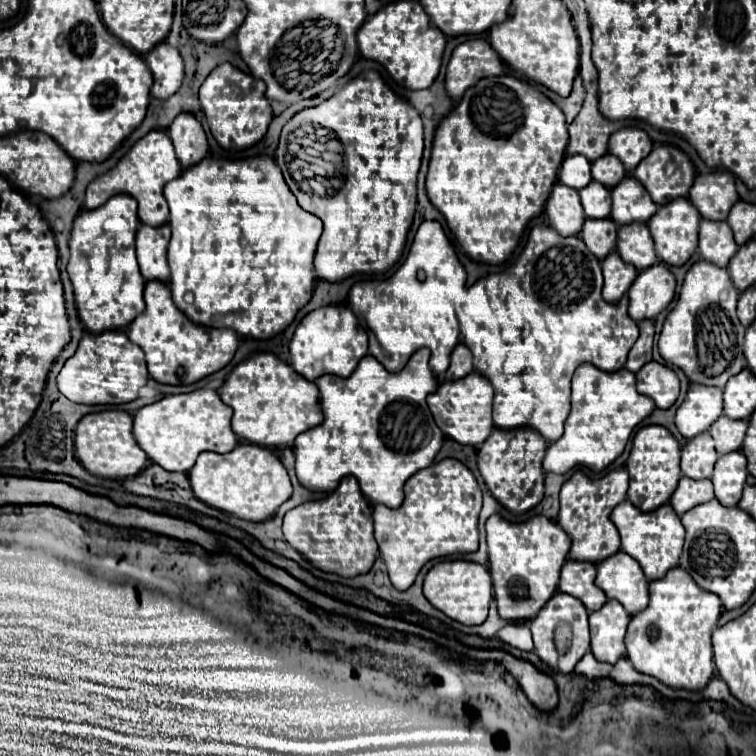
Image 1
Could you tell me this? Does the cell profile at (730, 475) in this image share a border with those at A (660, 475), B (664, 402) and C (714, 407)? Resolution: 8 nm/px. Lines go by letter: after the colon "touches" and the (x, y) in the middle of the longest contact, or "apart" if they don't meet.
A: apart
B: apart
C: apart

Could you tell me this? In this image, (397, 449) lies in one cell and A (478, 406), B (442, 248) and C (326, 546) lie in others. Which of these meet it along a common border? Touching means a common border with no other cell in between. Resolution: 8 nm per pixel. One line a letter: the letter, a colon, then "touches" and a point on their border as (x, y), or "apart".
A: touches (431, 412)
B: touches (407, 362)
C: touches (358, 486)

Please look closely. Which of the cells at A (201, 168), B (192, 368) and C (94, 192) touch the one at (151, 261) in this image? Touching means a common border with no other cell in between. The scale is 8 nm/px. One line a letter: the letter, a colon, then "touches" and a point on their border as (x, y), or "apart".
A: touches (167, 261)
B: touches (157, 280)
C: touches (154, 226)

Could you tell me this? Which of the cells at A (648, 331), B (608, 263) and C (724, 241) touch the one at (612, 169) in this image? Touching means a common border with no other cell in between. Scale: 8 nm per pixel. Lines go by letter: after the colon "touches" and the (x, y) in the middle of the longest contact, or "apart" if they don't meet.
A: apart
B: apart
C: apart

